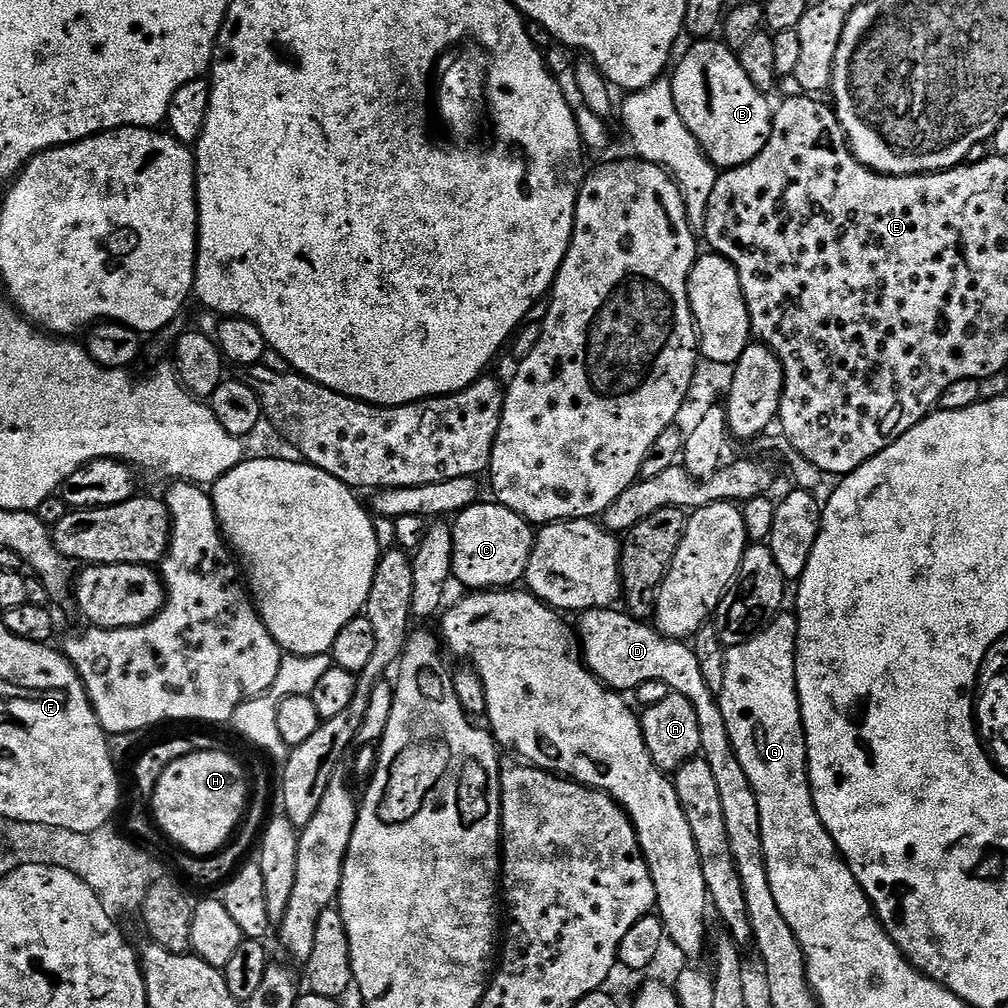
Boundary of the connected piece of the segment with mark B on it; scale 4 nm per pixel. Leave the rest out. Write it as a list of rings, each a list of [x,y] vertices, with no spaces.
[[[713,38],[695,41],[691,46],[693,48],[681,58],[676,73],[670,76],[678,114],[682,114],[682,122],[686,122],[690,134],[698,138],[702,150],[717,169],[741,168],[766,146],[772,133],[773,105],[768,105],[769,97],[758,91],[750,78],[746,78],[746,70],[742,70],[739,55],[727,44]]]

